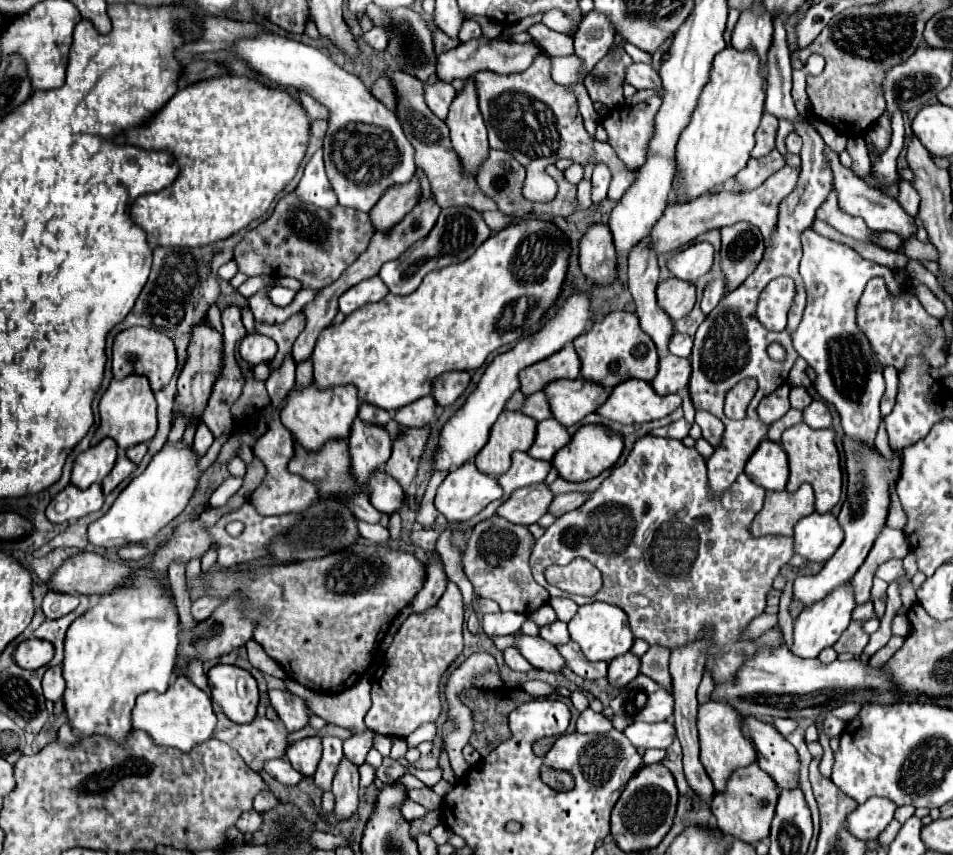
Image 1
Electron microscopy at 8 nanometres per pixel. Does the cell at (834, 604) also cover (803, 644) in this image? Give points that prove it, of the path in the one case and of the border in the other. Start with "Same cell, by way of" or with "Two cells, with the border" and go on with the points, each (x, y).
Same cell, by way of (816, 624)

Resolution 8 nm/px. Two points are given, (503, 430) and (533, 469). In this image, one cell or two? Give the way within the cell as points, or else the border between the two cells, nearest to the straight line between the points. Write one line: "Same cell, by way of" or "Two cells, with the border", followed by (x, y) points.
Two cells, with the border (497, 479), (509, 470), (509, 467), (511, 466), (511, 455), (515, 451), (527, 451)

